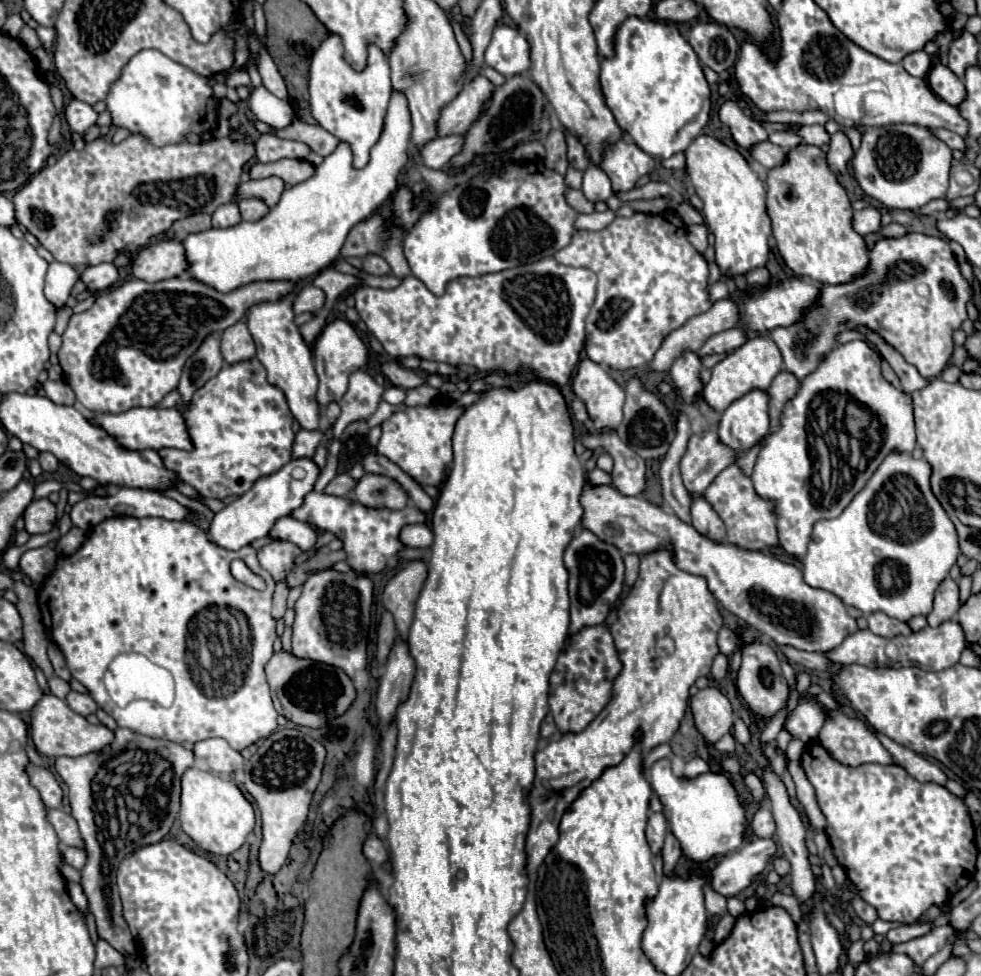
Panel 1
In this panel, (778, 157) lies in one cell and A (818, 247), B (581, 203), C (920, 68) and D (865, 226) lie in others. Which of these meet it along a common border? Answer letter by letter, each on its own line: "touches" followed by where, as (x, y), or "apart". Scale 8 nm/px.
A: touches (781, 162)
B: apart
C: apart
D: apart

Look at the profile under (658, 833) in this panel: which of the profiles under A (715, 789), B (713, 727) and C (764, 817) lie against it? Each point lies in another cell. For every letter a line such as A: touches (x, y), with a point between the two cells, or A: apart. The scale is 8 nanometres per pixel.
A: touches (666, 818)
B: apart
C: apart

